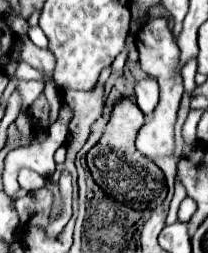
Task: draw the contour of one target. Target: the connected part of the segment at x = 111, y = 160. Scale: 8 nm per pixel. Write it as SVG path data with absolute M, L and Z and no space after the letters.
M123 97L113 109L103 137L87 153L87 165L89 165L89 171L95 179L95 183L109 197L113 197L119 203L133 207L133 209L153 209L153 207L161 205L167 195L163 171L151 159L145 159L145 155L141 155L135 149L135 137L137 137L139 129L143 127L143 123L145 123L145 115L135 105L135 101L129 97Z

